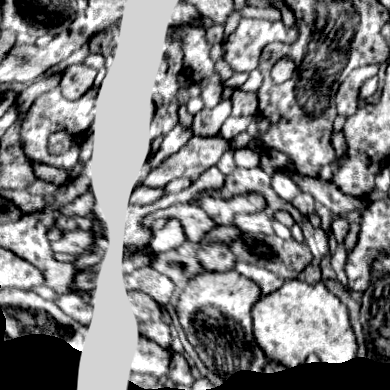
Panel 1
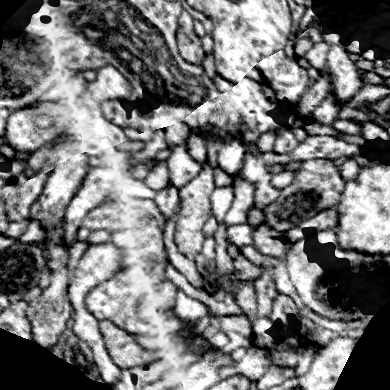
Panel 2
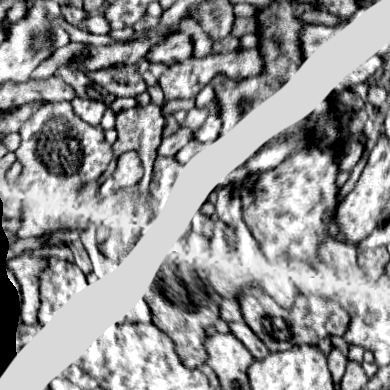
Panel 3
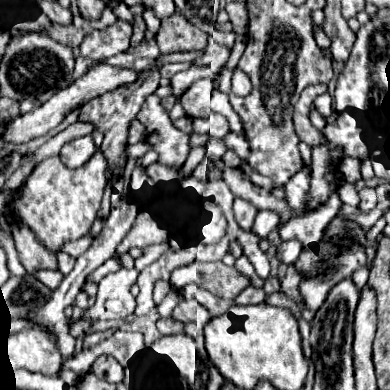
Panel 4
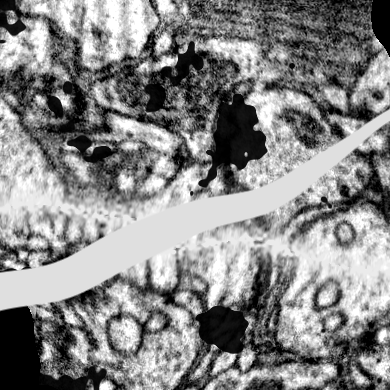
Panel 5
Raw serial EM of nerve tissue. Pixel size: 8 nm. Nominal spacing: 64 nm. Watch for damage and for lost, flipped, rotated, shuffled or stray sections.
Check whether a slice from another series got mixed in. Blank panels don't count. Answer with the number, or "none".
5

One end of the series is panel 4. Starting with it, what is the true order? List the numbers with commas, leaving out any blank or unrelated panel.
4, 1, 2, 3

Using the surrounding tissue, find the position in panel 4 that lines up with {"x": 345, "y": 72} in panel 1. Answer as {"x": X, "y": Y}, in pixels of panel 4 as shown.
{"x": 299, "y": 91}

